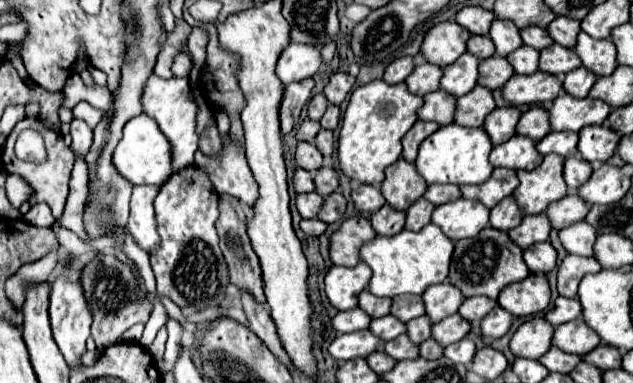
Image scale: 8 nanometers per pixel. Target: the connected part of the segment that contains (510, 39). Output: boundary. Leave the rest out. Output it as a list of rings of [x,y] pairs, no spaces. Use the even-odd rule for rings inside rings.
[[[495,19],[491,23],[491,41],[495,45],[495,55],[497,57],[507,57],[511,51],[515,51],[517,47],[521,47],[521,35],[519,35],[519,29],[515,27],[515,23],[511,21],[501,21],[501,19]]]

